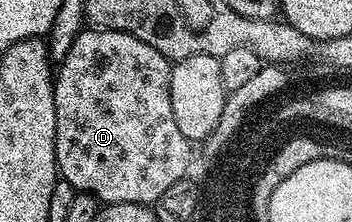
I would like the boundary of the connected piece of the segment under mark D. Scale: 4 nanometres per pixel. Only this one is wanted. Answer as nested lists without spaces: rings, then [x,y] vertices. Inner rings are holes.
[[[95,28],[83,30],[72,42],[71,49],[56,68],[54,77],[54,101],[56,102],[56,162],[58,175],[74,187],[75,192],[92,194],[103,205],[108,204],[145,204],[153,206],[156,198],[168,190],[175,182],[187,179],[190,168],[190,148],[192,142],[180,134],[180,126],[176,126],[176,114],[172,114],[172,90],[170,89],[170,70],[172,64],[160,50],[152,50],[148,42],[140,42],[140,38],[132,38],[132,34],[117,32],[111,28]]]

